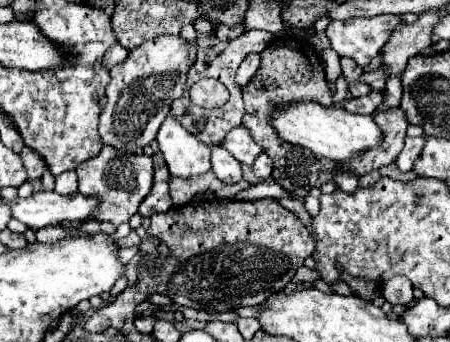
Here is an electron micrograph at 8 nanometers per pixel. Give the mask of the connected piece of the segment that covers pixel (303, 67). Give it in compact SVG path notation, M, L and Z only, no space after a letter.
M265 50L263 54L265 54L265 60L261 60L257 74L251 78L251 88L243 90L243 100L245 100L243 126L251 132L253 140L263 148L263 152L269 154L269 158L273 160L275 166L273 166L271 178L283 190L303 200L309 194L309 190L315 188L315 182L319 178L319 160L311 156L311 152L283 142L275 134L275 128L269 126L267 120L275 104L285 104L285 102L295 102L295 100L315 100L323 106L331 106L333 94L329 92L325 70L319 64L319 60L311 60L311 56L307 54L279 54L279 50L269 50L269 52Z

